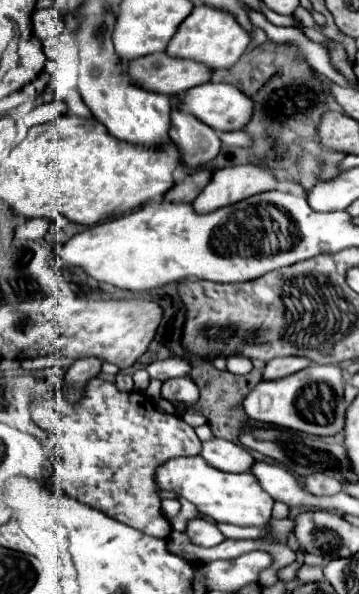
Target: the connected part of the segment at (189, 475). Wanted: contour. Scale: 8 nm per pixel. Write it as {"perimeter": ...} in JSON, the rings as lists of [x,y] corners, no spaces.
{"perimeter":[[[188,456],[188,458],[172,458],[162,468],[156,470],[156,484],[162,490],[174,492],[192,502],[202,514],[212,516],[216,522],[230,522],[236,526],[264,526],[270,520],[272,504],[268,492],[260,486],[258,478],[250,472],[244,474],[230,474],[222,470],[214,470],[202,456]]]}

